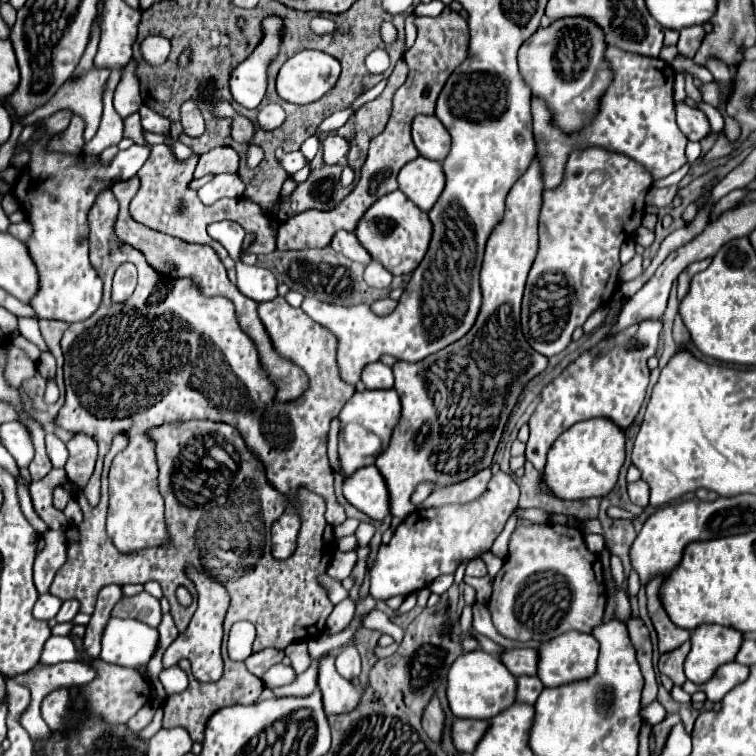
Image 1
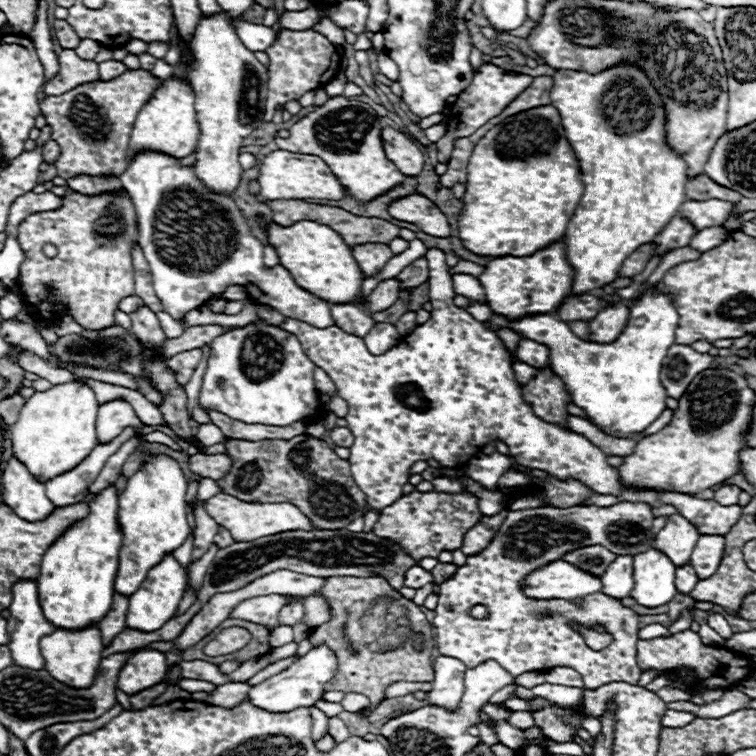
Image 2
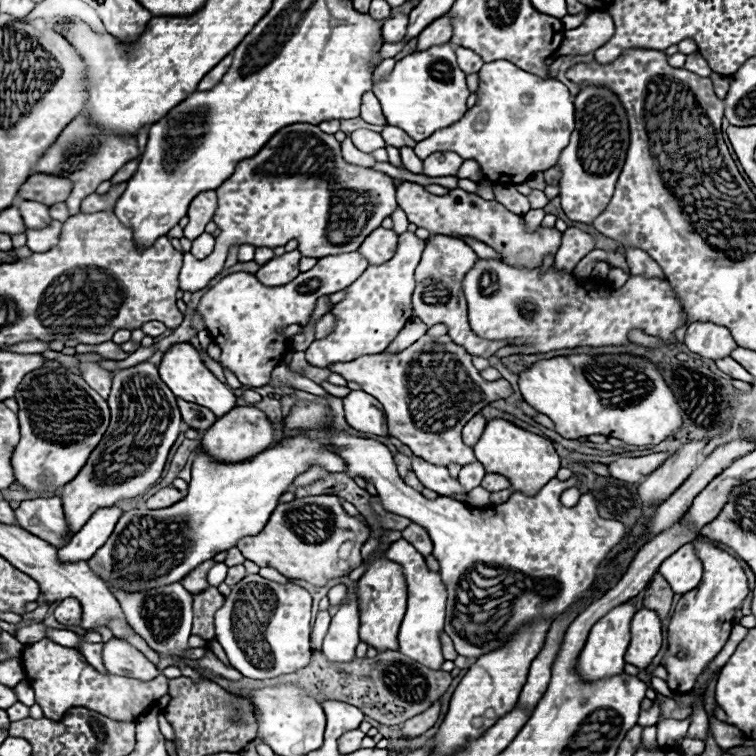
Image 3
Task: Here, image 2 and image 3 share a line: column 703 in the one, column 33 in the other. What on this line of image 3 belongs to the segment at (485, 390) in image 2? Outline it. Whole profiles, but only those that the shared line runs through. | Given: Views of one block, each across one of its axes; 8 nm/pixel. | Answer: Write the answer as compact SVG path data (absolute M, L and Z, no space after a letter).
M58 496L22 500L16 508L16 518L24 530L54 544L56 548L68 542L66 520Z

